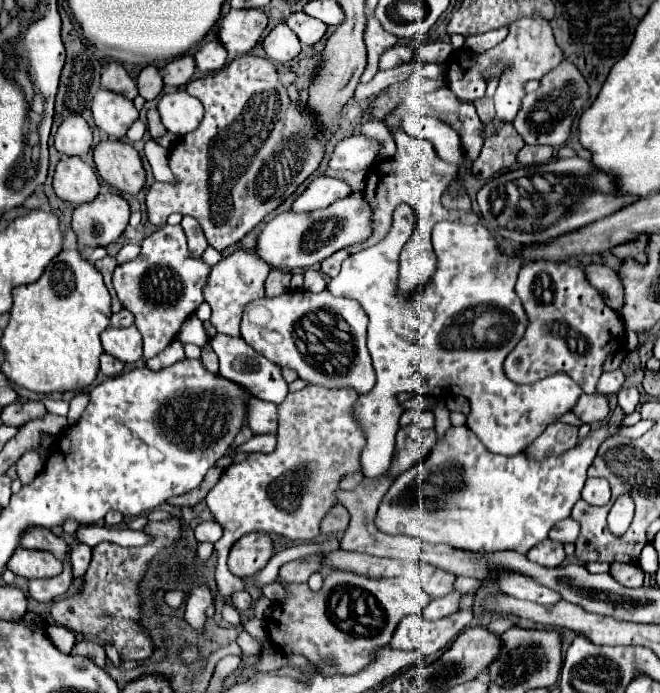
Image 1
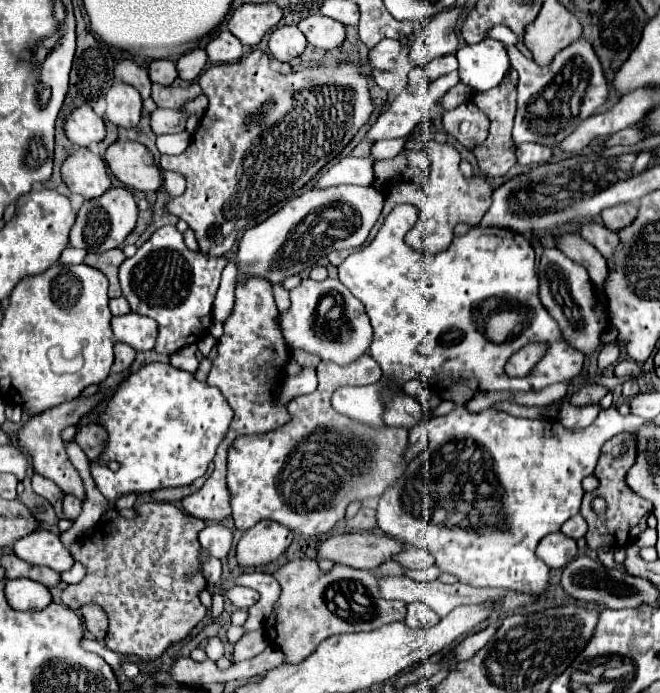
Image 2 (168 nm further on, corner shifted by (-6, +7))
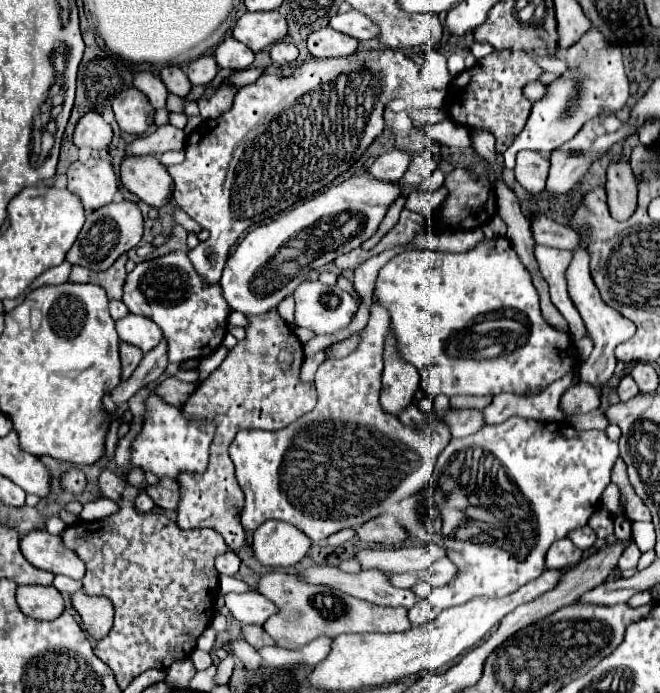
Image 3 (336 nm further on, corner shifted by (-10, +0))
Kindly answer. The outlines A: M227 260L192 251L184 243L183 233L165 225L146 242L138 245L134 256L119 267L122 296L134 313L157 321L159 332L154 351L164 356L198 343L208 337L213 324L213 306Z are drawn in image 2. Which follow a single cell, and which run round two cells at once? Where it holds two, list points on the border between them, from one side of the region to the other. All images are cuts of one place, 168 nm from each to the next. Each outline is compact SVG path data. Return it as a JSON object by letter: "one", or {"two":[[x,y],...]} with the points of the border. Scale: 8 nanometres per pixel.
{"A":"one"}

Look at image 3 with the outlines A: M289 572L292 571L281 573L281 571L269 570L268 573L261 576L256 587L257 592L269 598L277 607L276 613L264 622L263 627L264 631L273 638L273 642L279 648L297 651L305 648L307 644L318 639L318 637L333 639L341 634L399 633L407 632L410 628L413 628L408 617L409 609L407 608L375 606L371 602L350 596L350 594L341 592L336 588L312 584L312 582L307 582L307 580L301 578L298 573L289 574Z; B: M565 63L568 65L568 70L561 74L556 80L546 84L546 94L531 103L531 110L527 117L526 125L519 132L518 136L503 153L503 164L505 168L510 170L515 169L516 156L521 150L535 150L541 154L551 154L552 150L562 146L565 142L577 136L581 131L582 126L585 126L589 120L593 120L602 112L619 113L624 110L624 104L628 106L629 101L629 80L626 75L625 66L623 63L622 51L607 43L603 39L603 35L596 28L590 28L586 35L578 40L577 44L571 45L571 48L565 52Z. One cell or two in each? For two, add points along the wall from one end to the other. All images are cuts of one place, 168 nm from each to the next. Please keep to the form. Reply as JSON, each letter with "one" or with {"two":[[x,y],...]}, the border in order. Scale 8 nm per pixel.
{"A":"one","B":"one"}

